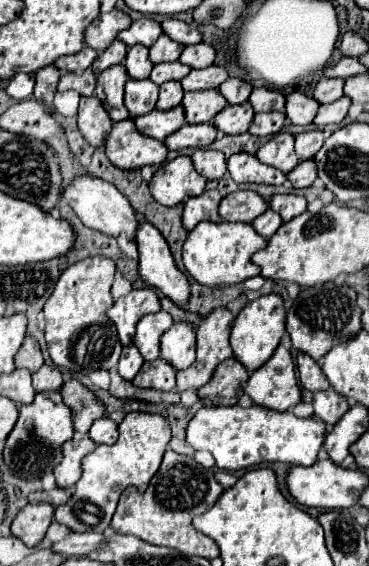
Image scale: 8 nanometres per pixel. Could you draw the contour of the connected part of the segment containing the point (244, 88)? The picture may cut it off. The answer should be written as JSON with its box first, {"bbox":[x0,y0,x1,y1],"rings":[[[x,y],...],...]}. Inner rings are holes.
{"bbox":[218,78,252,104],"rings":[[[228,78],[218,90],[228,104],[244,104],[252,92],[252,86],[242,78]]]}

